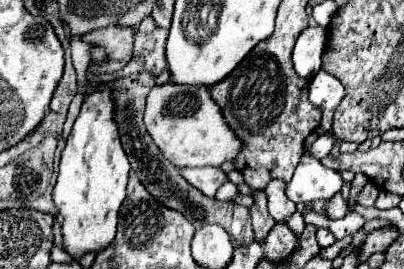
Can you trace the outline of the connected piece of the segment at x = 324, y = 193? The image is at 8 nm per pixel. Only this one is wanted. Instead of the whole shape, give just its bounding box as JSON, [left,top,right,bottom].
[285,134,343,204]

